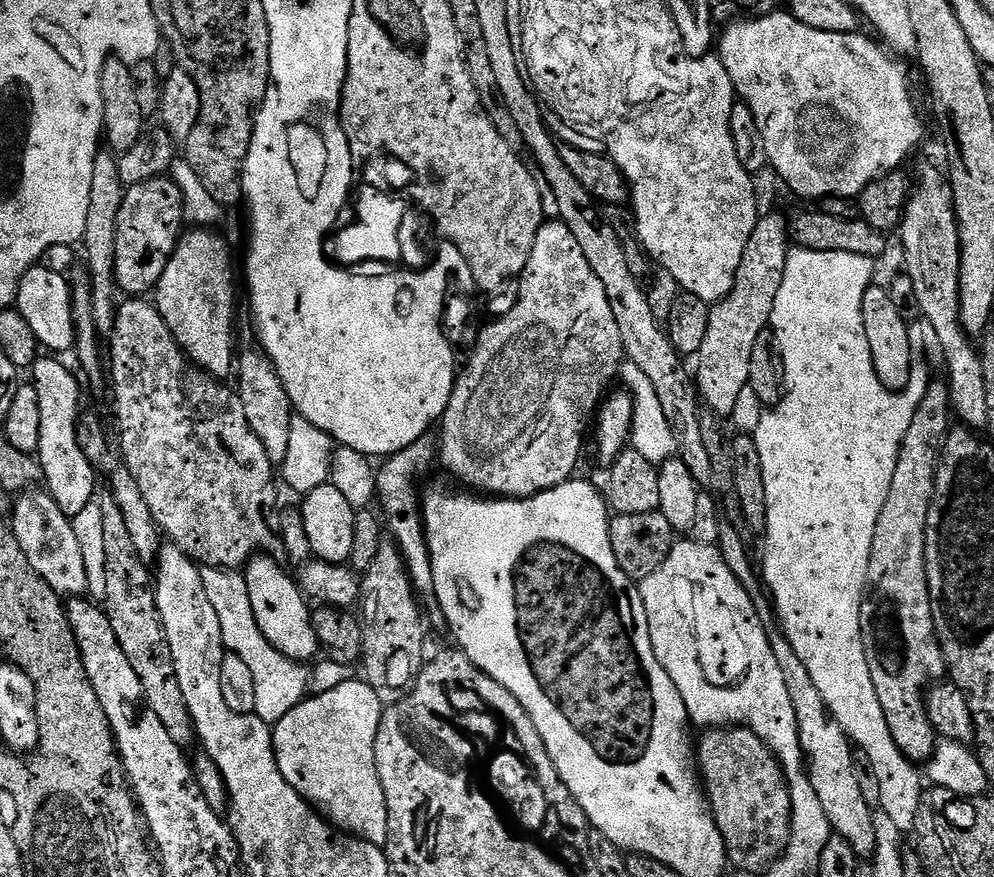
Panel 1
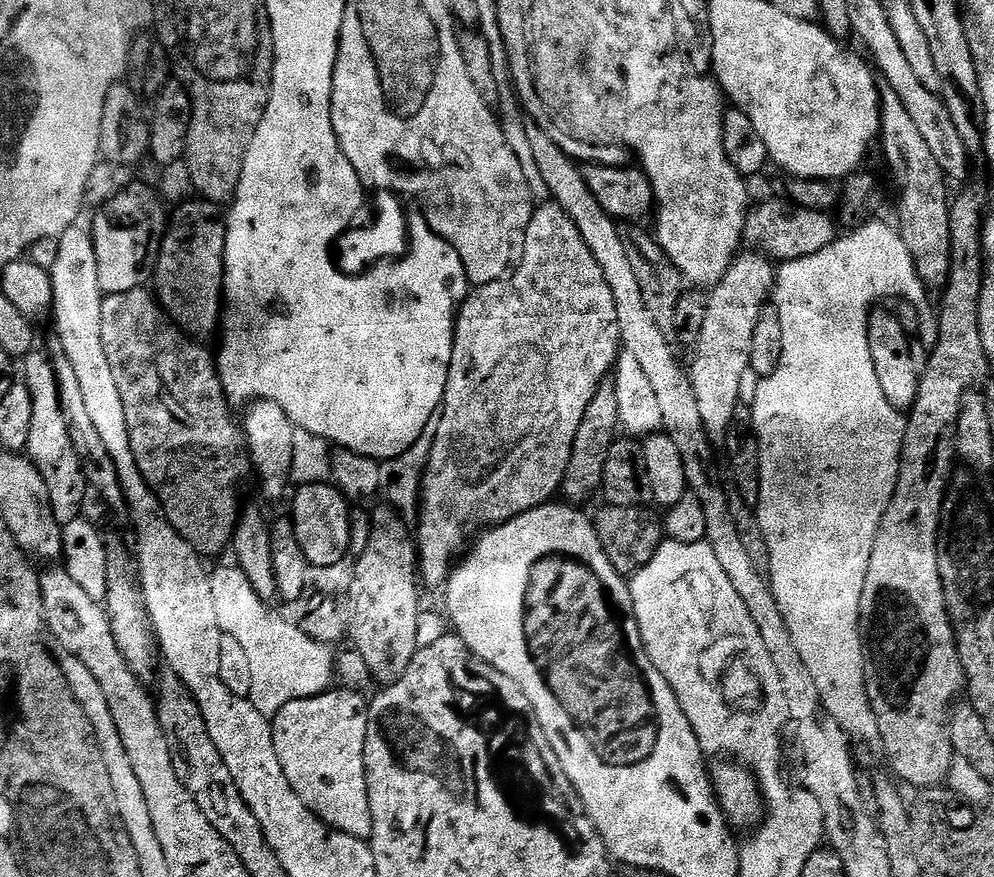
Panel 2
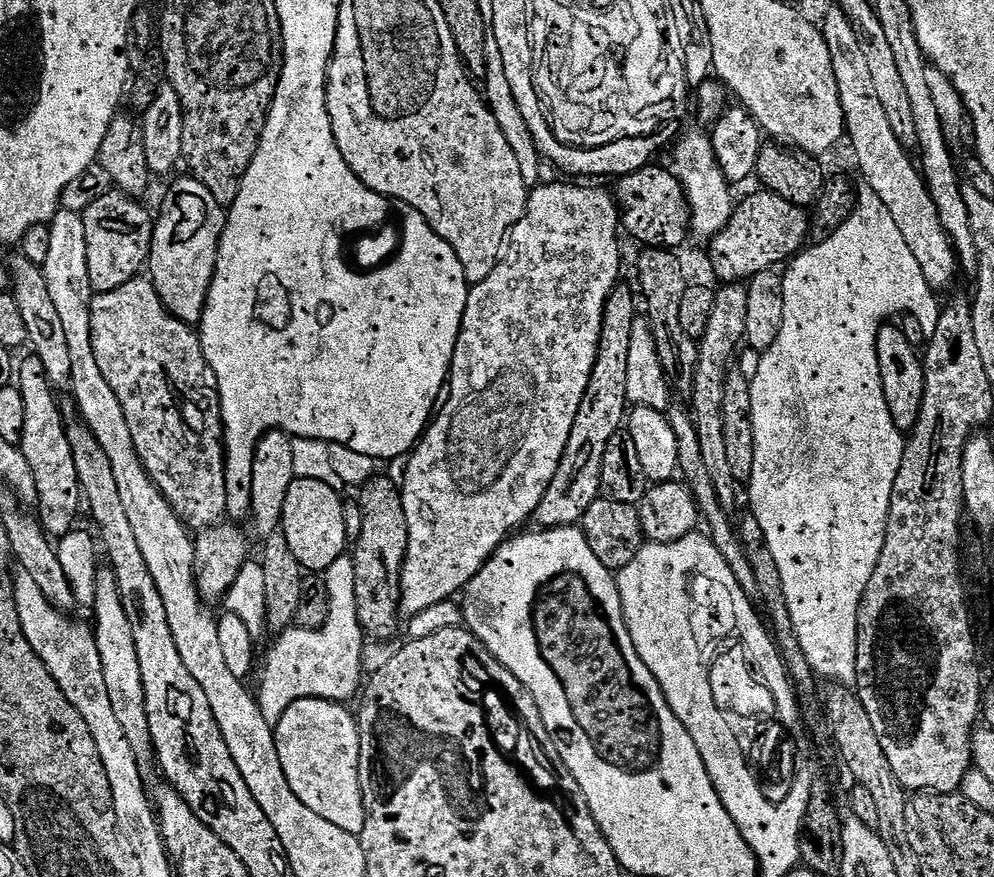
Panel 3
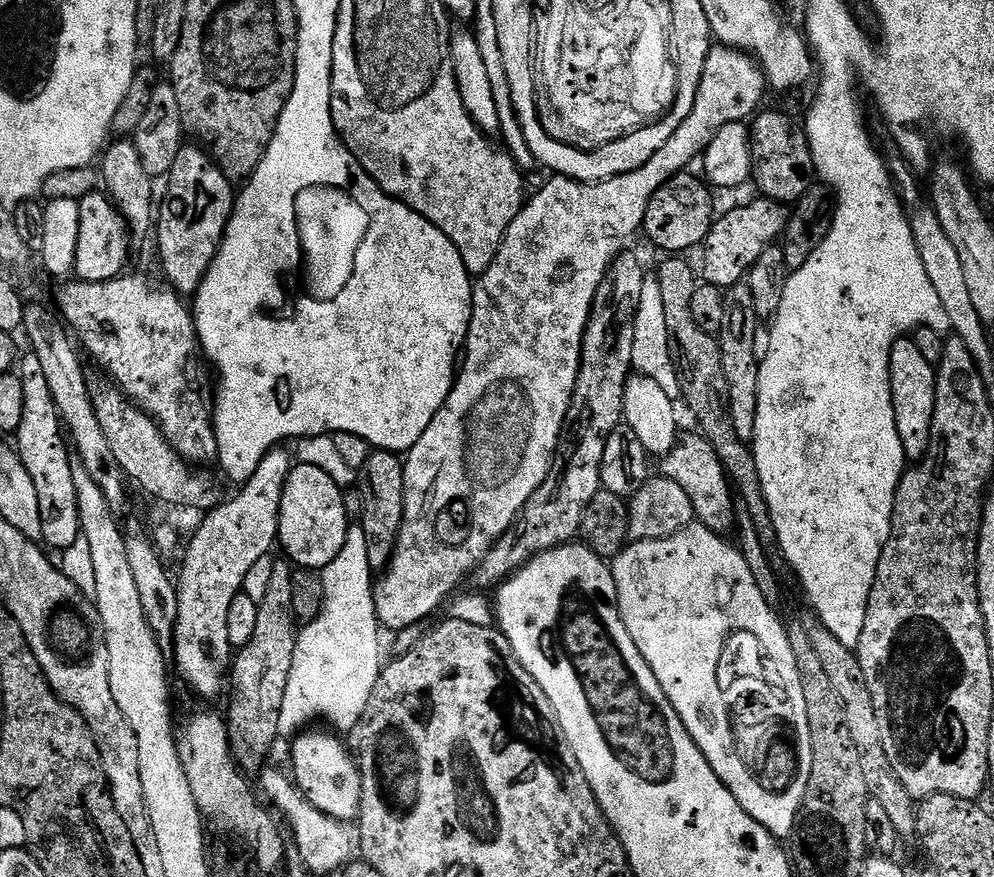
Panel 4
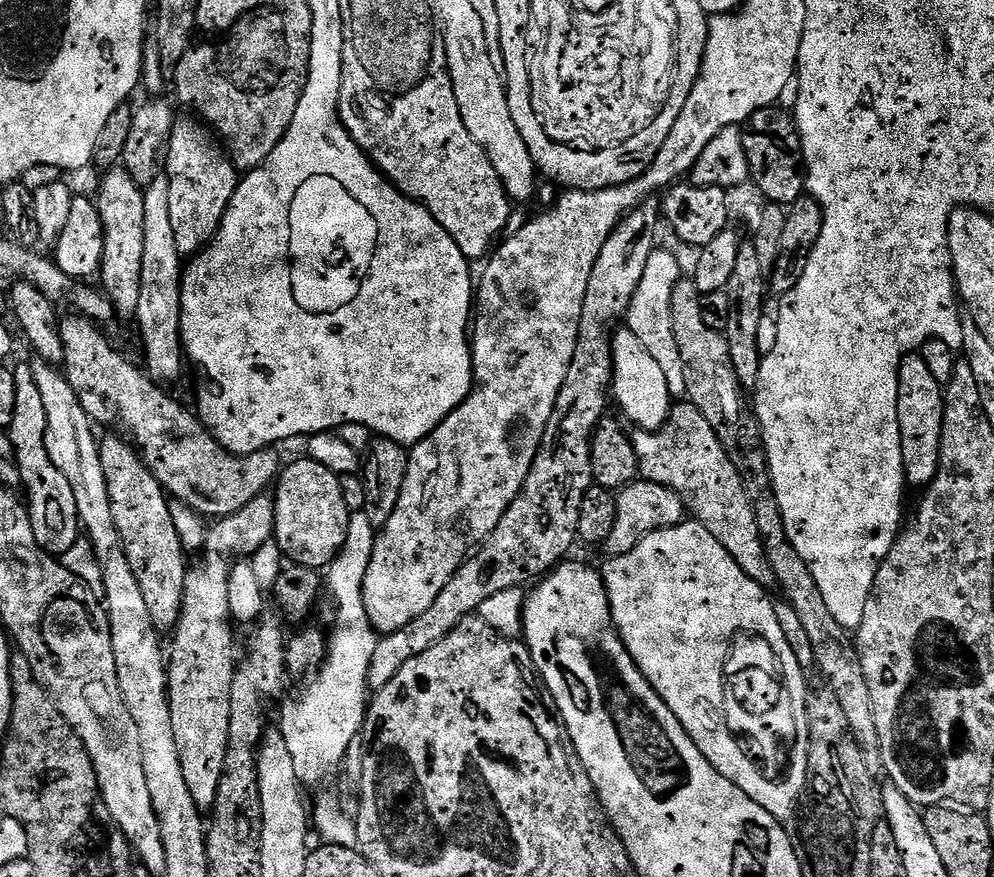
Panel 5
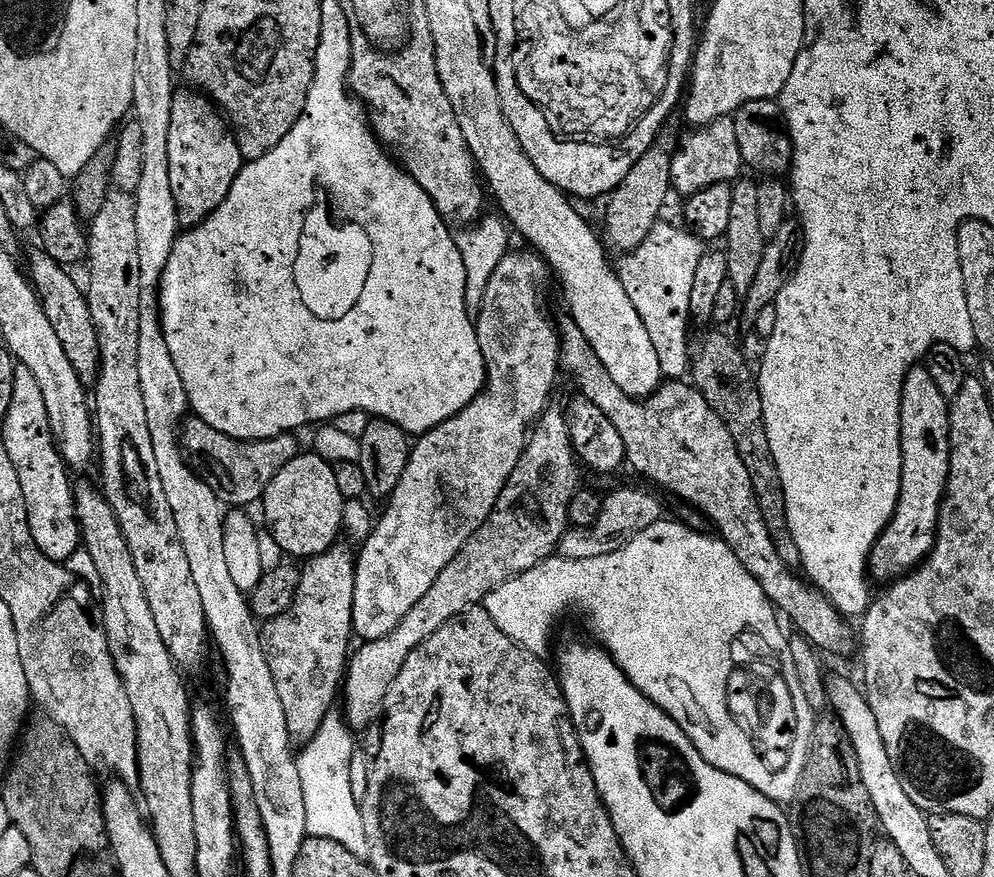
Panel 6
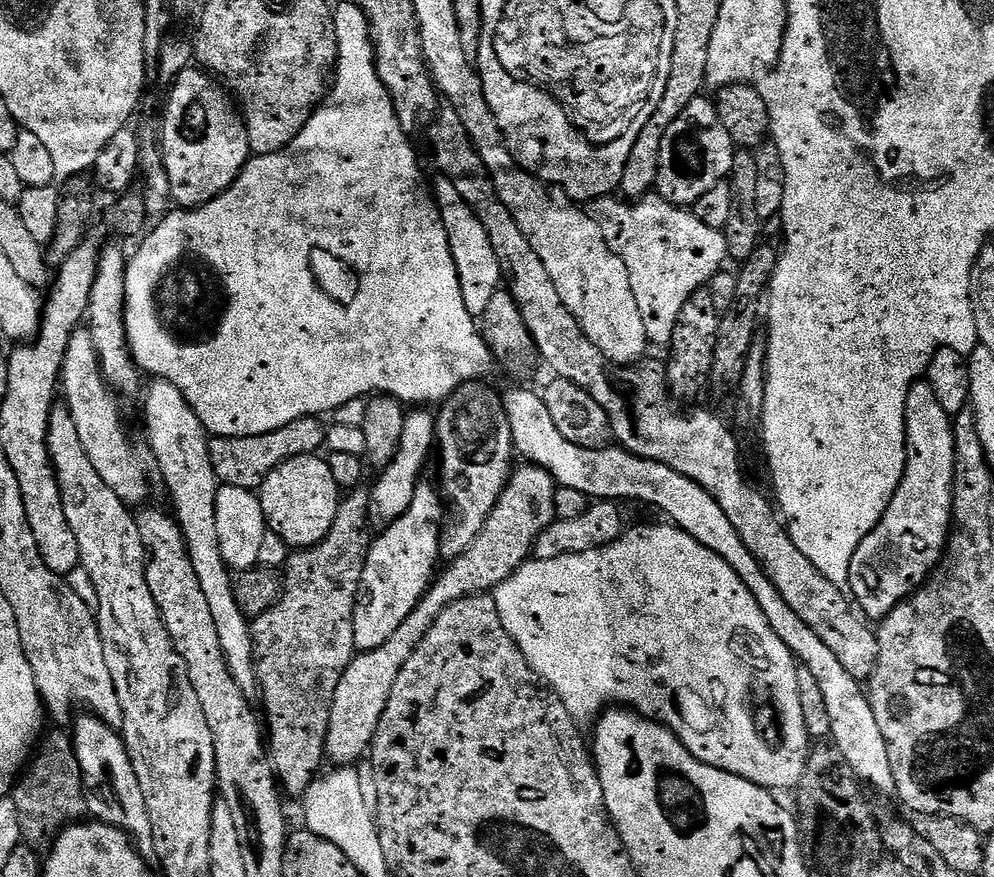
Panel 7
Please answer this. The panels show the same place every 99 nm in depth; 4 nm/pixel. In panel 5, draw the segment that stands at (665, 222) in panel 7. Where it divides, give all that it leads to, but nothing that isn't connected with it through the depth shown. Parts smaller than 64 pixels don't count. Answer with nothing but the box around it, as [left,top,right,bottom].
[626,250,687,398]

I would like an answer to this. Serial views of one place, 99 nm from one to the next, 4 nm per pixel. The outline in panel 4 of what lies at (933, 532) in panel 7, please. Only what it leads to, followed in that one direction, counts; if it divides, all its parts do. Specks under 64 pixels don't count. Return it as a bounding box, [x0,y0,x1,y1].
[890,339,936,462]

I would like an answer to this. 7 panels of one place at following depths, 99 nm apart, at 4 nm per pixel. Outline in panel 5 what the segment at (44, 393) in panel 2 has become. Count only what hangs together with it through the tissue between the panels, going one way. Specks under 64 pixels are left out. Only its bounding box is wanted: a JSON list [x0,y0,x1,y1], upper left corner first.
[6,366,82,558]

